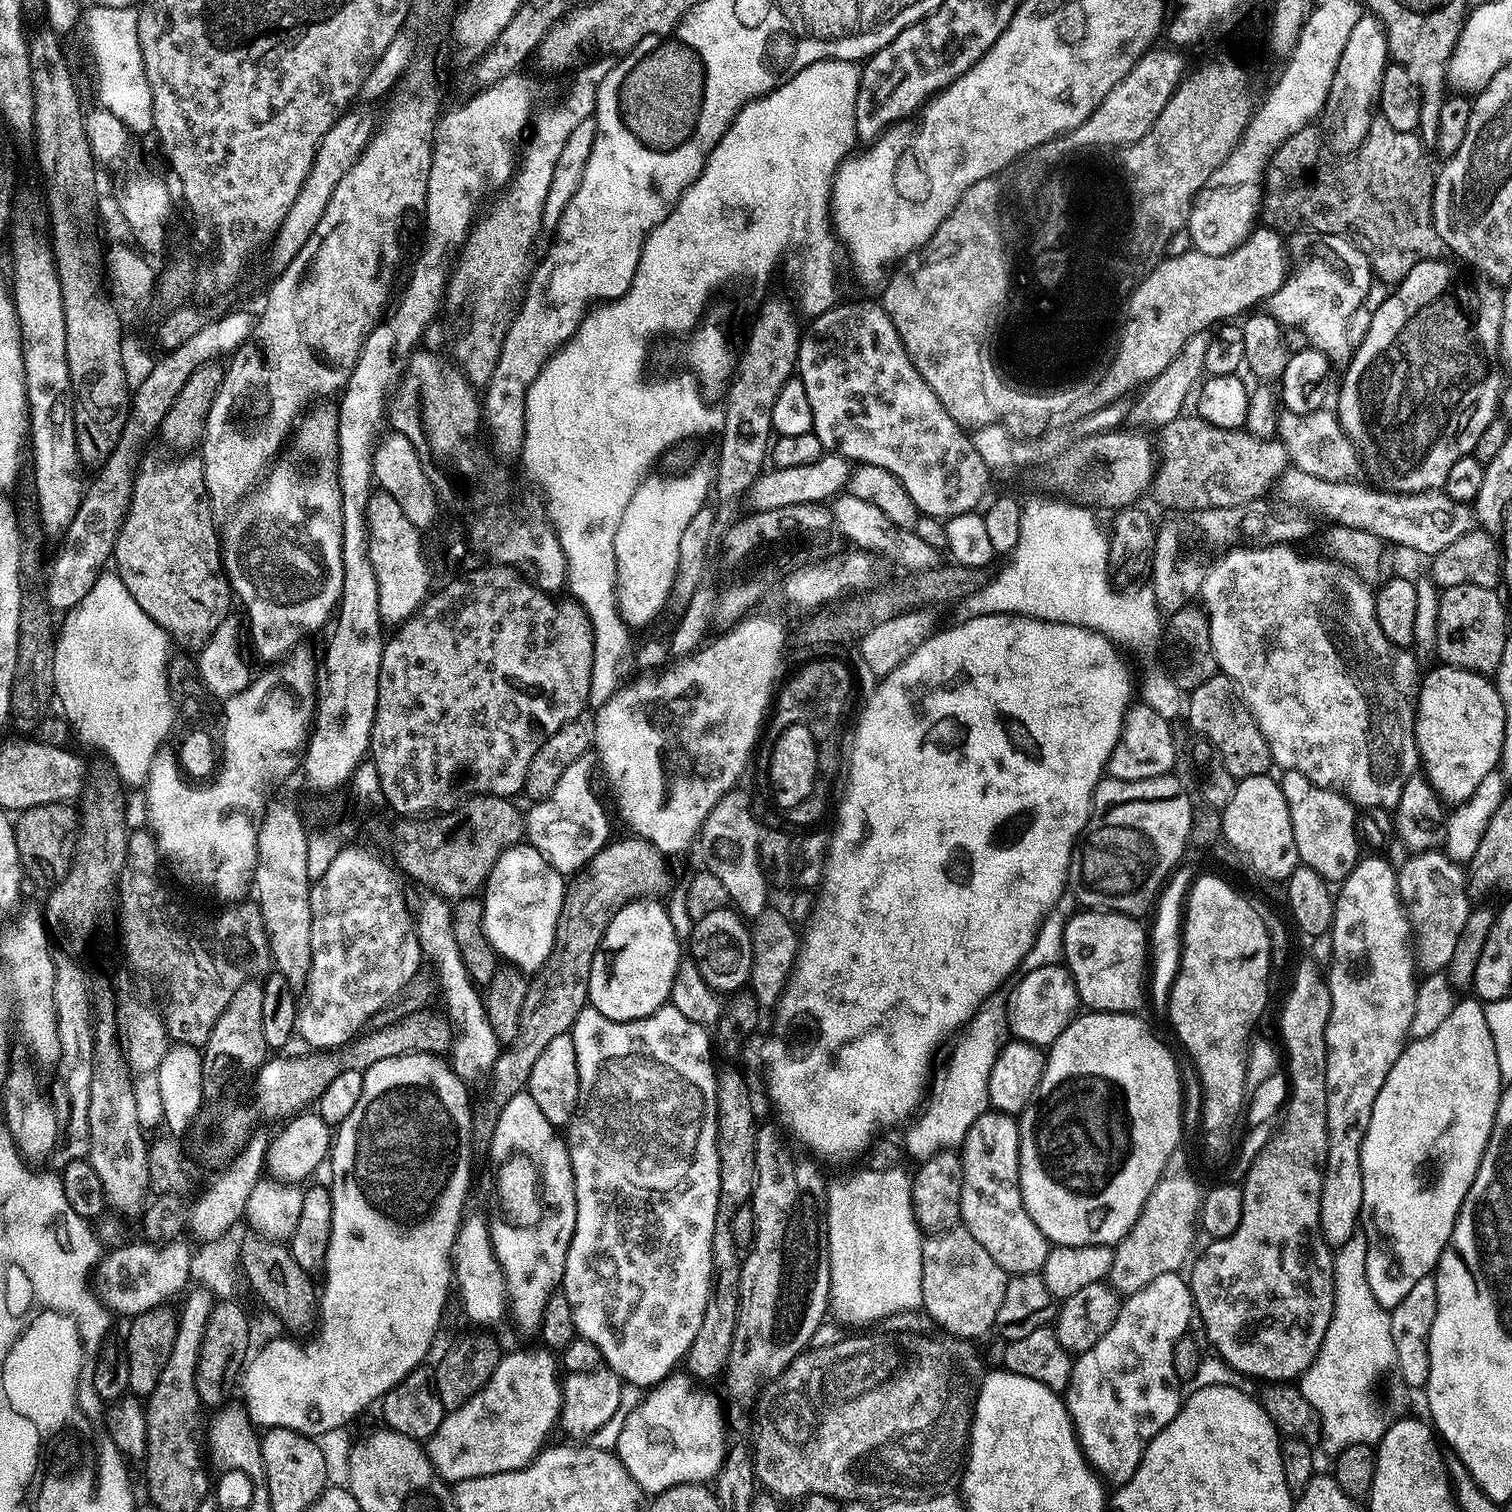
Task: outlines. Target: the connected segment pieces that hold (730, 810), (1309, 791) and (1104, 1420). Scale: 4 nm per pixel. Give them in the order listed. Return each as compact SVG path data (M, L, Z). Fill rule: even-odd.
M737 786L726 793L710 810L698 833L698 845L704 851L703 867L719 878L726 886L728 899L745 917L755 918L765 911L768 900L769 885L760 870L758 838L761 825L756 825L756 816L752 813L752 800ZM737 904L737 905L736 905ZM748 915L748 916L747 916Z
M1285 771L1283 775L1278 783L1290 810L1294 846L1298 846L1301 865L1322 874L1324 880L1342 882L1362 856L1360 837L1356 835L1357 809L1341 792L1318 786L1300 772Z
M1180 1272L1161 1274L1158 1278L1154 1278L1154 1282L1150 1282L1150 1286L1142 1286L1142 1290L1138 1290L1134 1295L1123 1297L1118 1314L1114 1318L1114 1326L1110 1326L1110 1330L1106 1330L1106 1334L1102 1334L1102 1338L1098 1338L1098 1342L1090 1350L1081 1352L1075 1357L1072 1366L1072 1380L1068 1383L1066 1393L1068 1417L1071 1418L1072 1426L1076 1430L1076 1439L1080 1441L1080 1451L1083 1452L1085 1460L1088 1461L1092 1471L1107 1481L1109 1485L1112 1483L1112 1486L1119 1486L1130 1482L1130 1478L1134 1478L1134 1470L1138 1470L1146 1446L1180 1412L1182 1382L1174 1374L1174 1342L1179 1336L1185 1335L1189 1331L1188 1323L1191 1322L1192 1316L1194 1320L1192 1290L1189 1281L1185 1277L1183 1280L1182 1277Z

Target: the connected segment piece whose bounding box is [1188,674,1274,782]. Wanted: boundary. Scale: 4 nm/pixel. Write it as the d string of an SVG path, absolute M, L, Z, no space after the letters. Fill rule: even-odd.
M1217 674L1206 678L1202 686L1191 689L1188 700L1188 720L1192 728L1203 739L1208 740L1218 750L1226 770L1237 782L1255 776L1267 776L1274 768L1270 754L1270 746L1252 717L1252 711L1244 703L1243 696L1238 691L1237 684L1230 677Z

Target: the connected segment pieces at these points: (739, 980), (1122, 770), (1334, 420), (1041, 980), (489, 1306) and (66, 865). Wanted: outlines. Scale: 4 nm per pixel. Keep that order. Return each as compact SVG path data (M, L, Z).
M731 907L713 910L692 927L690 959L696 963L702 978L718 994L735 994L752 979L752 934L739 911Z
M1136 702L1124 714L1118 742L1108 759L1107 775L1114 780L1145 780L1167 776L1176 764L1176 740L1172 737L1169 717L1158 714L1143 702Z
M1327 407L1310 414L1281 411L1276 417L1276 436L1286 450L1291 467L1306 470L1306 474L1314 474L1314 478L1338 482L1355 477L1352 475L1358 472L1356 448L1342 430L1339 415Z
M1063 963L1030 970L1019 978L1021 980L1012 992L1012 1004L1010 1000L1007 1005L1011 1035L1015 1039L1025 1040L1028 1044L1050 1046L1060 1037L1062 1030L1066 1030L1069 1022L1076 1019L1081 1007L1074 978Z
M474 1216L461 1225L456 1236L456 1245L452 1248L454 1265L454 1284L460 1287L460 1300L464 1303L464 1312L476 1324L492 1324L506 1312L506 1293L504 1275L496 1262L492 1249L492 1237L489 1225L480 1216Z
M68 802L25 808L15 817L14 827L18 858L25 877L36 884L48 884L47 886L63 882L72 869L78 851L78 833L82 828L82 820L77 809Z

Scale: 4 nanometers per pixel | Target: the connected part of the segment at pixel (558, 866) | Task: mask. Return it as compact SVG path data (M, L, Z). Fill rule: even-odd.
M591 755L578 758L578 762L573 762L563 772L562 779L558 782L558 786L554 786L552 793L545 800L535 801L531 805L532 809L524 816L527 843L538 849L546 858L546 862L550 862L550 866L554 866L554 870L558 870L561 874L579 872L581 868L589 864L594 858L594 854L598 854L604 849L605 844L610 840L608 816L604 813L604 808L600 805L595 790L592 789L592 768L594 772L594 760Z

